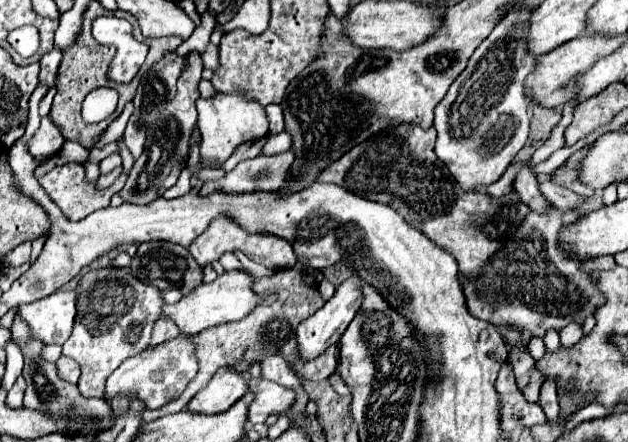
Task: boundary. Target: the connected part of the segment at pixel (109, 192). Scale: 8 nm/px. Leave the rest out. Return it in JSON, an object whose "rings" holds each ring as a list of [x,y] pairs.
{"rings":[[[68,163],[55,167],[41,179],[41,187],[43,187],[43,189],[47,191],[47,195],[59,205],[59,209],[63,211],[63,215],[65,215],[67,219],[71,219],[71,221],[79,221],[79,219],[87,217],[89,213],[93,213],[93,211],[97,211],[97,209],[101,209],[101,207],[107,207],[107,205],[109,205],[109,199],[111,199],[115,193],[119,193],[119,191],[123,189],[125,181],[127,181],[127,173],[121,173],[111,187],[97,191],[97,183],[95,183],[95,181],[87,181],[85,175],[81,175],[81,173],[83,173],[83,167],[81,167],[80,164]]]}

